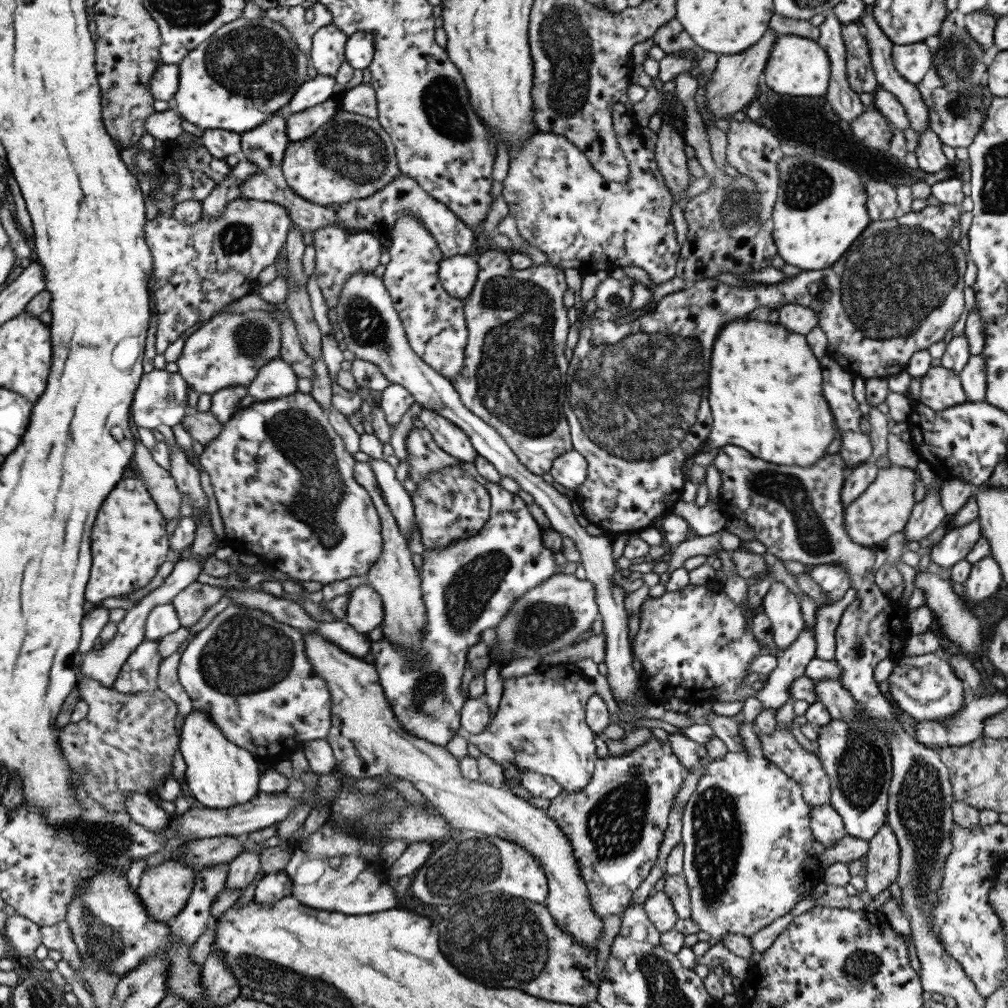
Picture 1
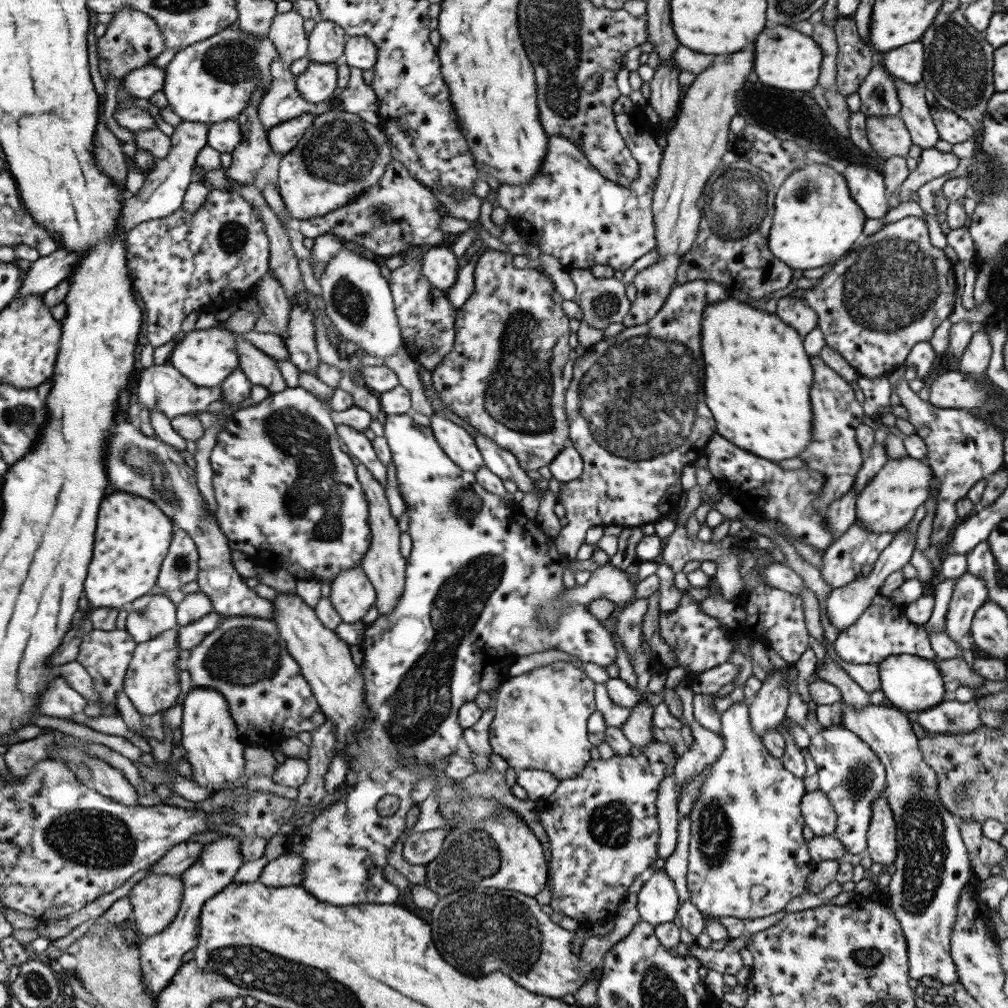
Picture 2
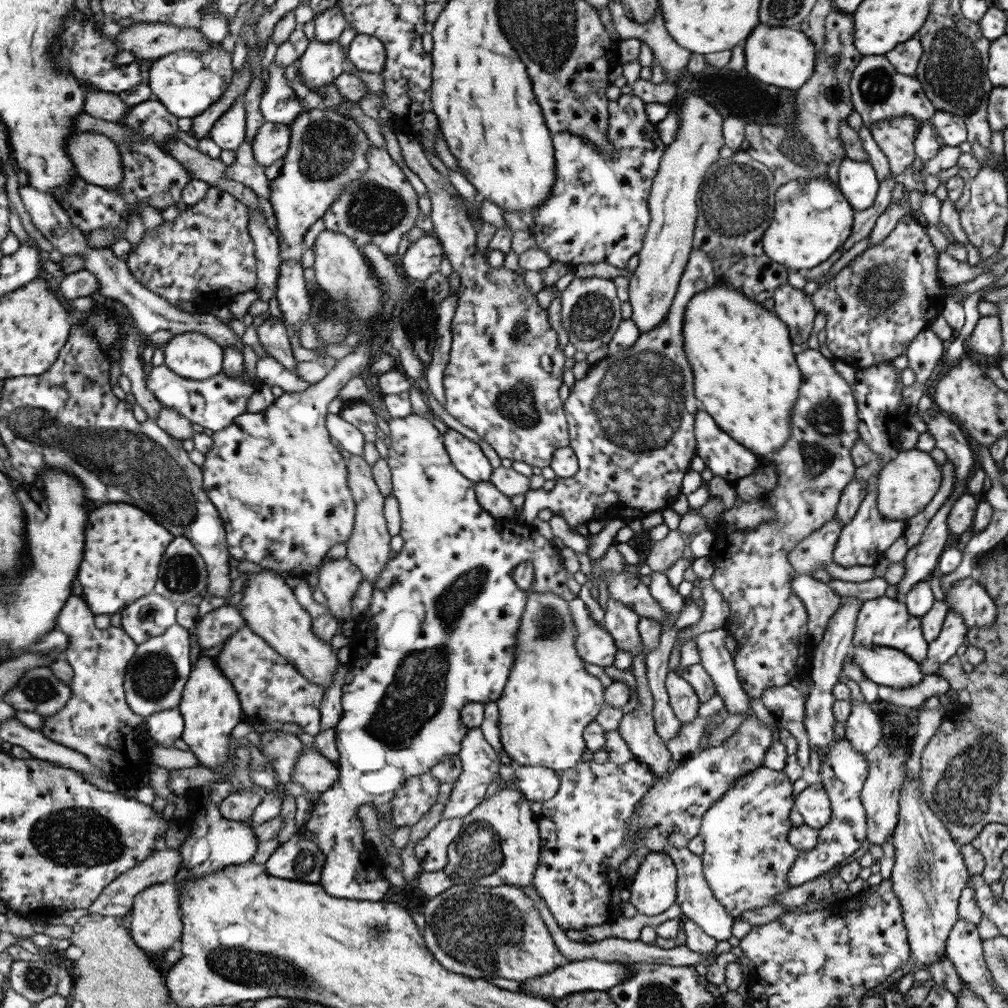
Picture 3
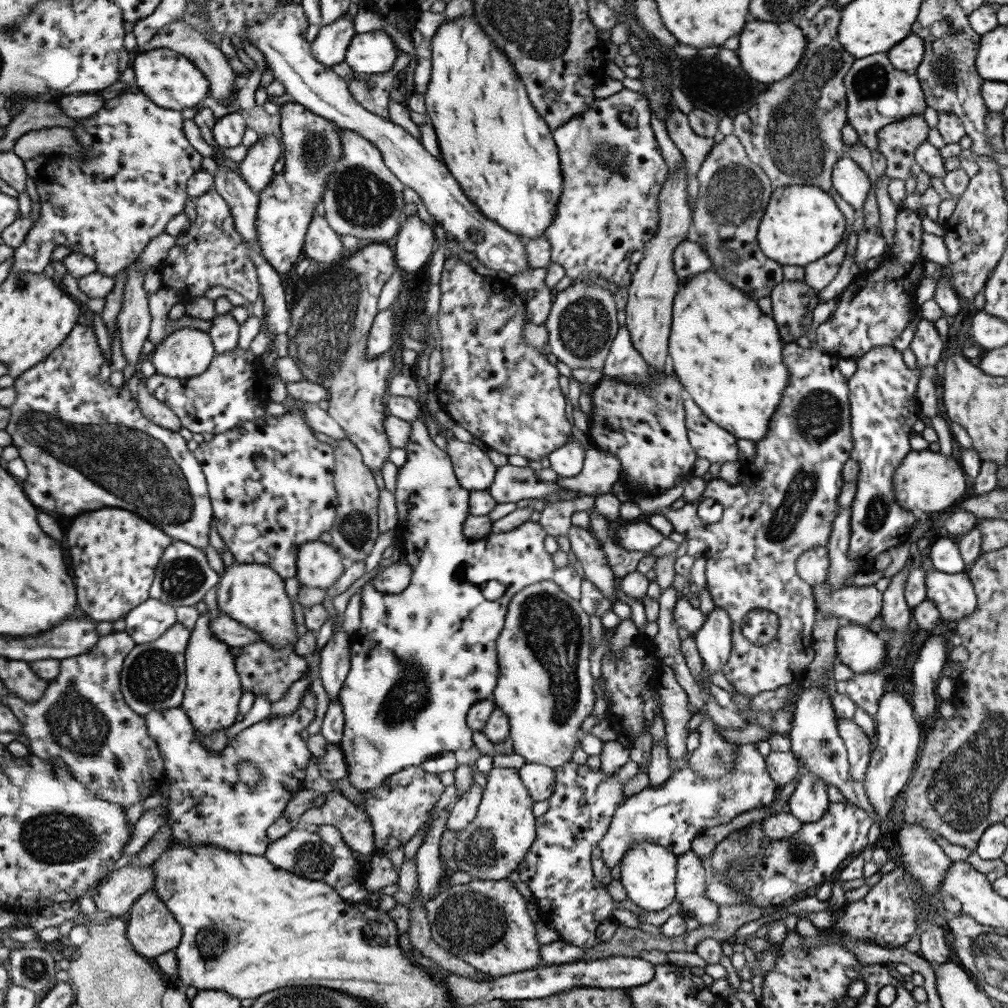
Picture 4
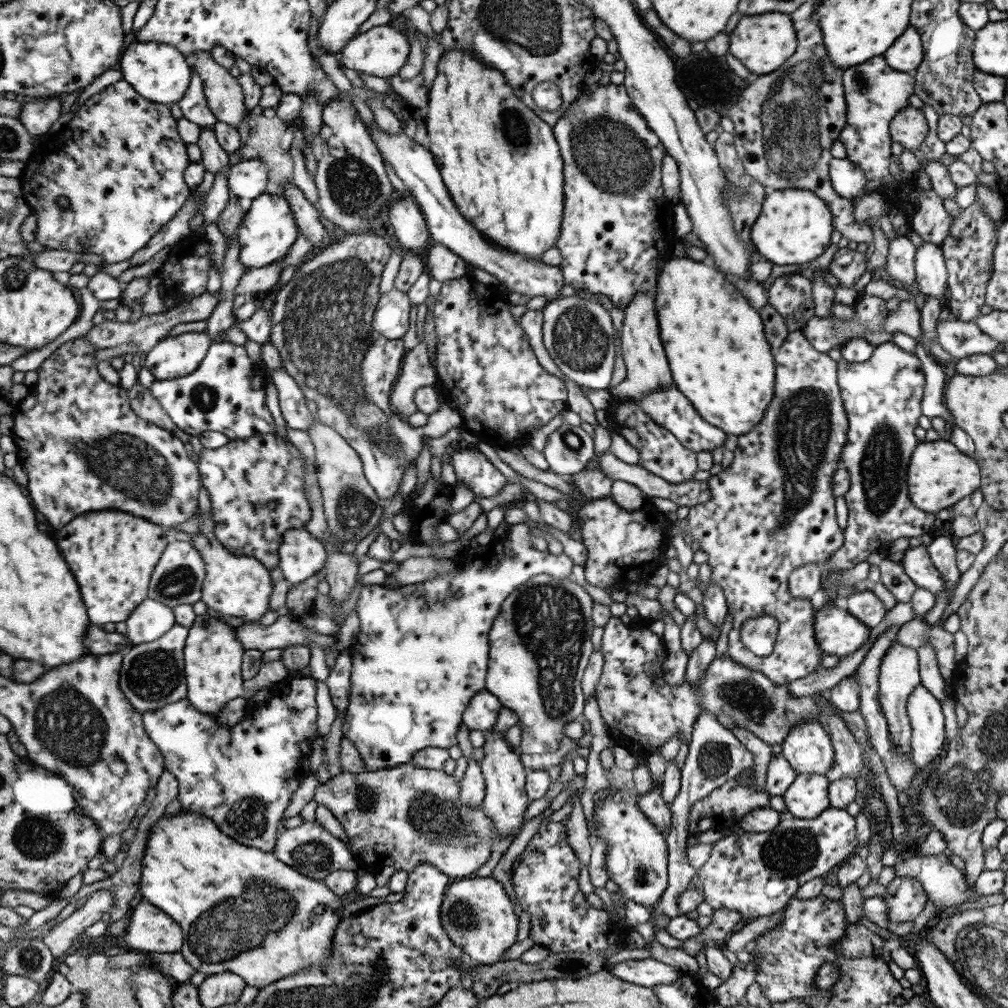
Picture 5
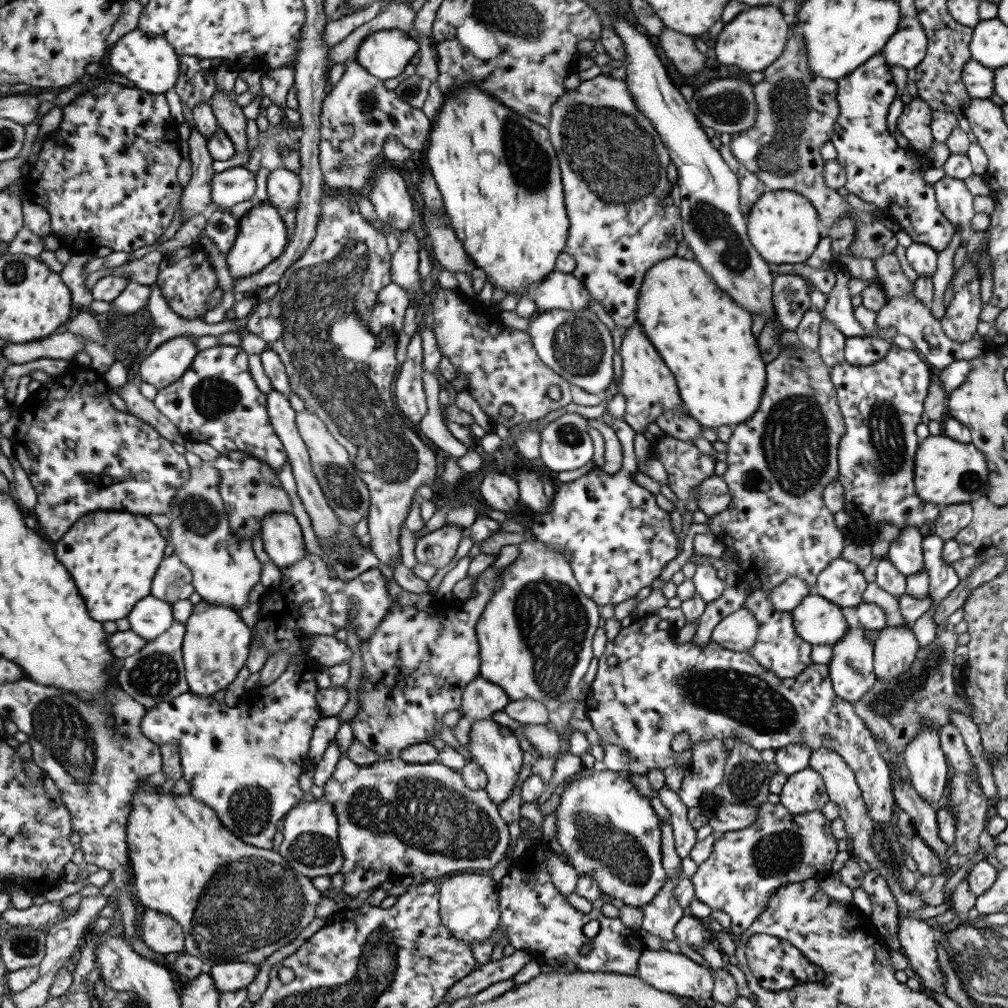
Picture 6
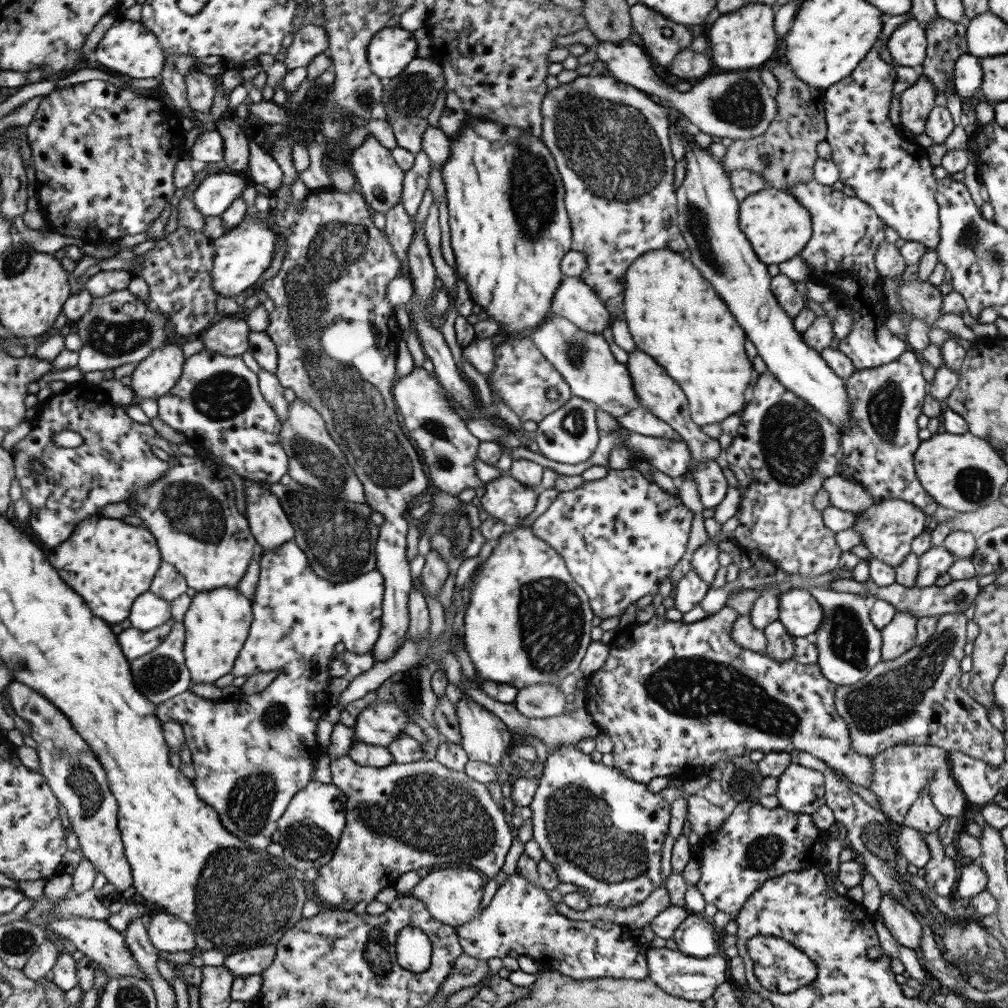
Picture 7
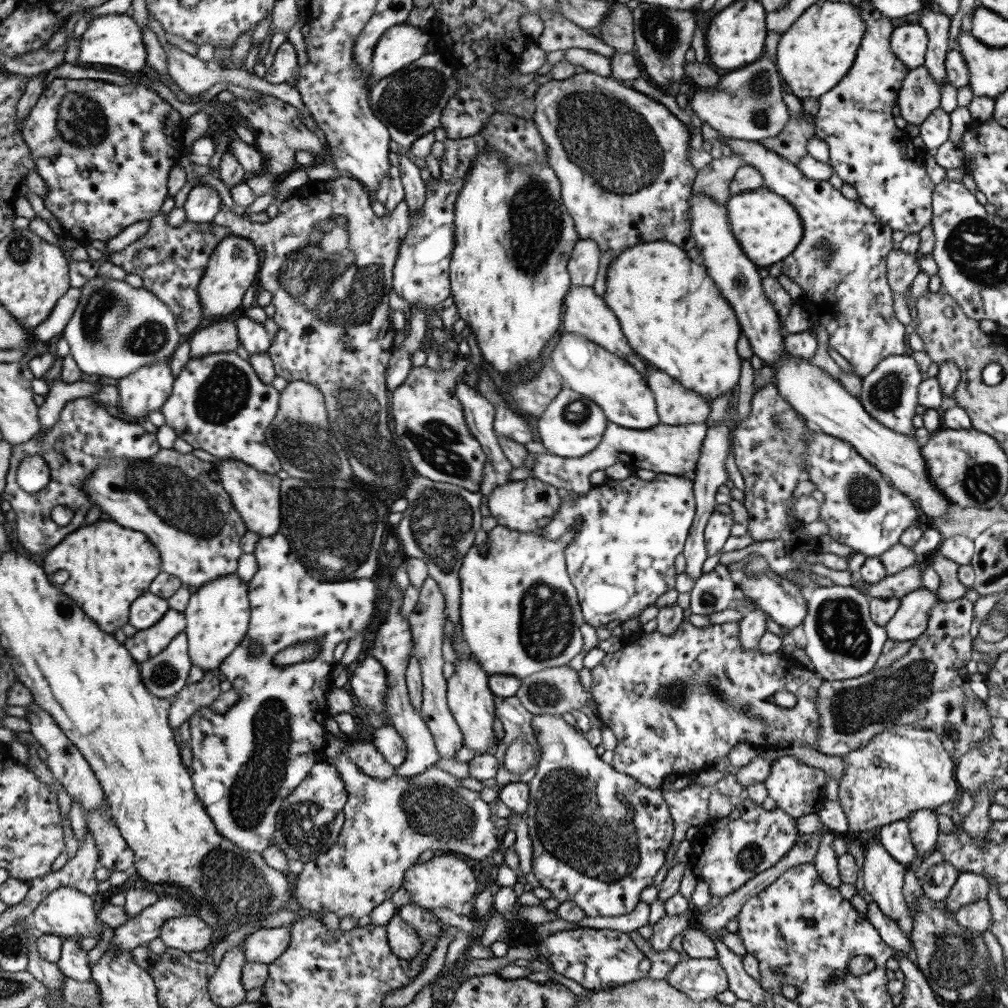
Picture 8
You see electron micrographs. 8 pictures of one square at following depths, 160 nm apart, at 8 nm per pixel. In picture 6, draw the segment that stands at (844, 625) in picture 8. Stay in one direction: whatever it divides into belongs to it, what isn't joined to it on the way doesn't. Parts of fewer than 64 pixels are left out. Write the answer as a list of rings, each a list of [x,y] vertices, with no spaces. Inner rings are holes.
[[[846,607],[843,609],[845,619],[849,623],[847,632],[840,638],[840,641],[834,642],[831,646],[832,656],[826,664],[829,680],[832,684],[833,692],[844,701],[851,703],[857,702],[861,695],[871,688],[876,676],[873,672],[873,643],[870,643],[864,634],[859,630],[859,624],[854,617],[854,608]]]

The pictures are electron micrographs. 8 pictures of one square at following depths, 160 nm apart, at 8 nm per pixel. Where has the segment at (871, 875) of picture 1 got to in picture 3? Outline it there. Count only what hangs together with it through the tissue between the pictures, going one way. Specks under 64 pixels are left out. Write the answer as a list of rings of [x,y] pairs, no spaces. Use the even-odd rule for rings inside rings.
[[[877,746],[864,754],[867,761],[867,776],[859,793],[861,804],[866,812],[866,839],[879,848],[887,840],[887,836],[891,836],[896,823],[899,791],[904,781],[903,765],[906,764],[908,749],[905,753],[903,749],[897,749],[897,752],[893,754],[889,754],[889,751],[885,747]]]

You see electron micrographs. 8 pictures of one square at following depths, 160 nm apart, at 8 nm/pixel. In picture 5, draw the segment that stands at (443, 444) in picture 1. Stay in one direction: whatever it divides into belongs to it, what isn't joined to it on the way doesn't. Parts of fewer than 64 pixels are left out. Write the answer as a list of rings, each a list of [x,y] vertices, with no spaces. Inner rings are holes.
[[[455,450],[450,462],[456,482],[467,486],[477,500],[491,498],[505,486],[506,479],[479,451]]]

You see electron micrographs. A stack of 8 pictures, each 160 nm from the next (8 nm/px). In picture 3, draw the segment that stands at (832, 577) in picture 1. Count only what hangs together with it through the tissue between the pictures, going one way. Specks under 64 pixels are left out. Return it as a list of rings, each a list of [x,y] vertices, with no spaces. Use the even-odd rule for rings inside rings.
[[[871,480],[867,482],[863,502],[857,508],[853,519],[847,525],[843,525],[835,542],[831,560],[833,560],[834,564],[841,566],[841,568],[874,566],[879,561],[879,558],[883,556],[885,550],[904,532],[904,522],[881,518],[881,514],[877,512],[877,506],[875,506],[875,489],[877,489],[876,482]]]

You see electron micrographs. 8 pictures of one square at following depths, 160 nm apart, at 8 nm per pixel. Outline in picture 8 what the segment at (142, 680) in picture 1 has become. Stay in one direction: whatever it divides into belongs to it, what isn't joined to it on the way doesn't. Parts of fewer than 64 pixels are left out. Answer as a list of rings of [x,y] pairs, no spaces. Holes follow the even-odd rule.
[[[180,632],[159,654],[139,663],[140,678],[153,696],[174,696],[186,685],[192,665],[187,649],[186,634]]]

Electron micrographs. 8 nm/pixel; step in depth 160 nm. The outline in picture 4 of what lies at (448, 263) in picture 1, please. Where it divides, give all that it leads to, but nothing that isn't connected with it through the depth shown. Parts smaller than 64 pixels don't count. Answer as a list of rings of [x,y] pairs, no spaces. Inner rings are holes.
[[[417,215],[406,216],[395,236],[395,266],[406,273],[422,272],[423,263],[431,256],[436,241],[433,229]]]

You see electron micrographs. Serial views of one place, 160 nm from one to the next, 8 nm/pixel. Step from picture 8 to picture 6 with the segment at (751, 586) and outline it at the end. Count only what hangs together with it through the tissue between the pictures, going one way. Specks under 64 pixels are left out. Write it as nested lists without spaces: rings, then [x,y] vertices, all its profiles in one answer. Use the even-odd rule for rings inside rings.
[[[813,592],[804,596],[794,607],[790,611],[793,615],[793,630],[810,645],[832,646],[840,641],[849,628],[843,608]]]

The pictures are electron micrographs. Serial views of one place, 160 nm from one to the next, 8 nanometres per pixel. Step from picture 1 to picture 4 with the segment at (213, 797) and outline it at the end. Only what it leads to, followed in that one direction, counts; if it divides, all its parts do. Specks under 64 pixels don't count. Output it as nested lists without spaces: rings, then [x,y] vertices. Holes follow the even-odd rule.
[[[209,613],[198,616],[197,621],[190,630],[190,635],[184,652],[184,673],[186,685],[184,686],[180,707],[186,712],[194,728],[194,735],[198,740],[199,734],[211,734],[230,726],[237,716],[237,702],[241,696],[242,686],[235,670],[234,656],[229,653],[230,647],[218,641],[209,630]]]

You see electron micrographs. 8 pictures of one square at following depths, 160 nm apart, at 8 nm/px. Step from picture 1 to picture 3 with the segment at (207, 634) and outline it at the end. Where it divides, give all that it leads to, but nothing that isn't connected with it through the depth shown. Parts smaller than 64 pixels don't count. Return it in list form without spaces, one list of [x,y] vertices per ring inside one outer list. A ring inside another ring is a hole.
[[[246,624],[219,646],[219,655],[210,658],[233,685],[240,702],[243,722],[294,722],[301,726],[302,732],[311,736],[318,733],[319,705],[324,691],[321,685],[309,682],[299,674],[294,666],[249,630]]]

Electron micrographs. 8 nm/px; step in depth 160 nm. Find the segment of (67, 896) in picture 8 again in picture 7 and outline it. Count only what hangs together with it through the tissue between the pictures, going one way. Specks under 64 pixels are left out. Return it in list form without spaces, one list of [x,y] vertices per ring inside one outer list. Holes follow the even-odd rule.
[[[71,915],[70,917],[49,921],[44,927],[50,931],[52,936],[58,935],[68,938],[73,948],[81,951],[84,956],[97,964],[97,968],[101,970],[106,981],[111,980],[111,978],[119,978],[119,976],[133,976],[133,978],[147,982],[145,975],[139,971],[137,963],[133,960],[133,955],[129,953],[124,935],[107,922]]]

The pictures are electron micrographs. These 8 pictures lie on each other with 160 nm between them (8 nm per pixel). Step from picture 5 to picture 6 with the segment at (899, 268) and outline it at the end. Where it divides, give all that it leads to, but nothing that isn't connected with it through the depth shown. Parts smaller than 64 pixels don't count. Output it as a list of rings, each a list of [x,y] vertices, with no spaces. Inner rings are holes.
[[[913,292],[887,300],[885,306],[877,310],[875,324],[884,330],[893,327],[897,333],[906,336],[913,343],[914,350],[934,372],[944,369],[956,360],[969,361],[982,355],[983,344],[978,338],[972,338],[963,343],[946,338],[940,327],[940,320],[931,314],[929,306],[925,306],[915,298]]]

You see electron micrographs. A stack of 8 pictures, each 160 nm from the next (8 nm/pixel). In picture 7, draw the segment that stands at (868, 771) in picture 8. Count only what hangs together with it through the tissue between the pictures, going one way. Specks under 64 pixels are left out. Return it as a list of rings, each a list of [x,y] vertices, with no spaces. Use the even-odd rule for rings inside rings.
[[[897,743],[881,754],[871,756],[871,767],[872,781],[869,781],[868,789],[877,797],[878,810],[896,824],[901,824],[908,808],[922,792],[928,792],[931,804],[943,818],[955,816],[962,819],[969,807],[964,794],[950,775],[950,766],[942,748]]]

